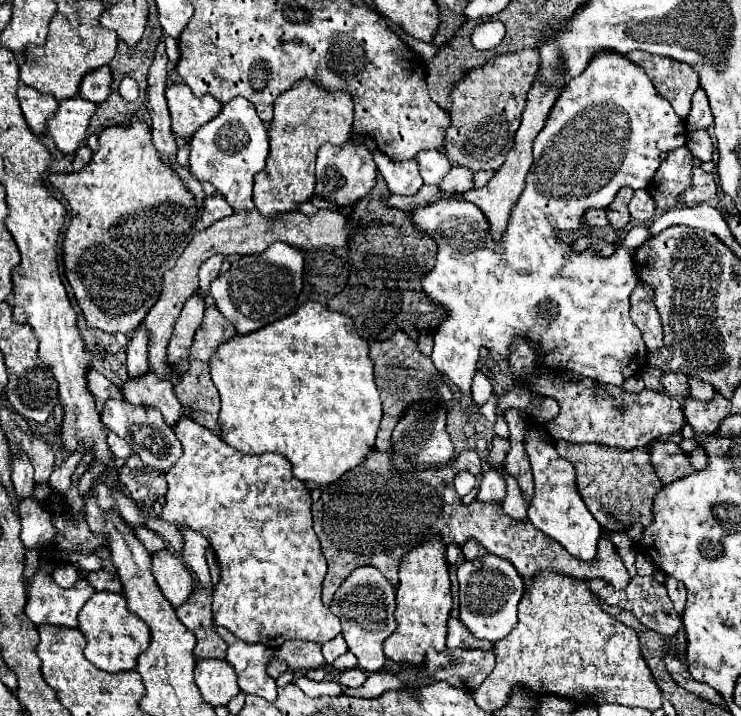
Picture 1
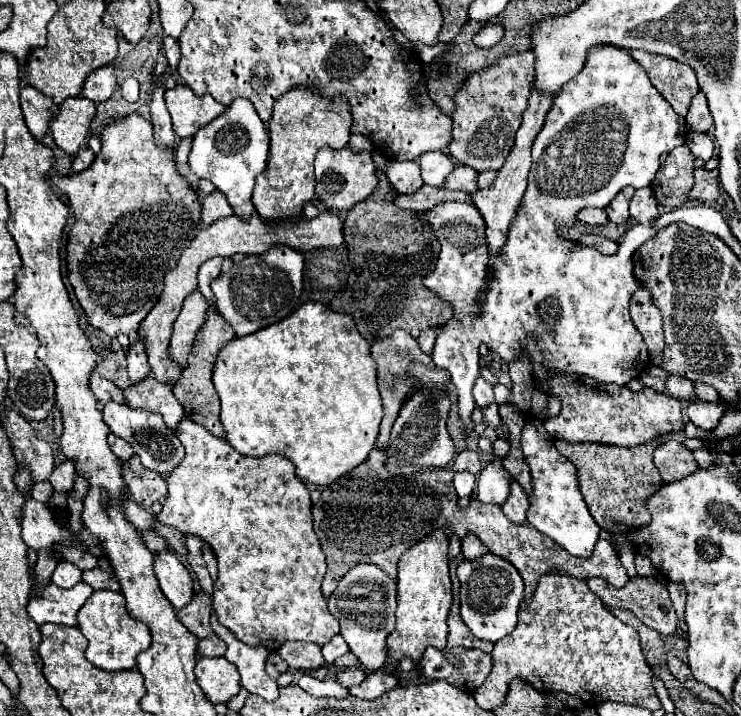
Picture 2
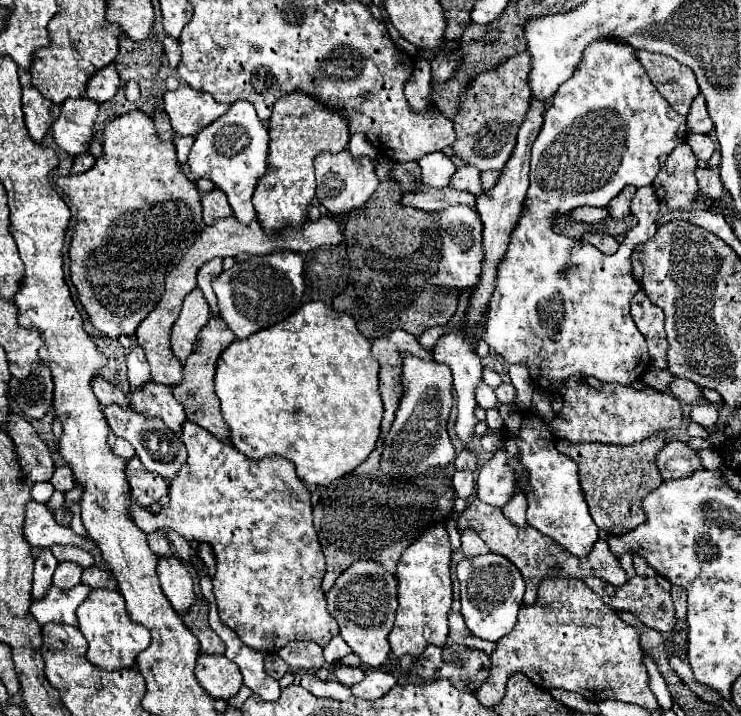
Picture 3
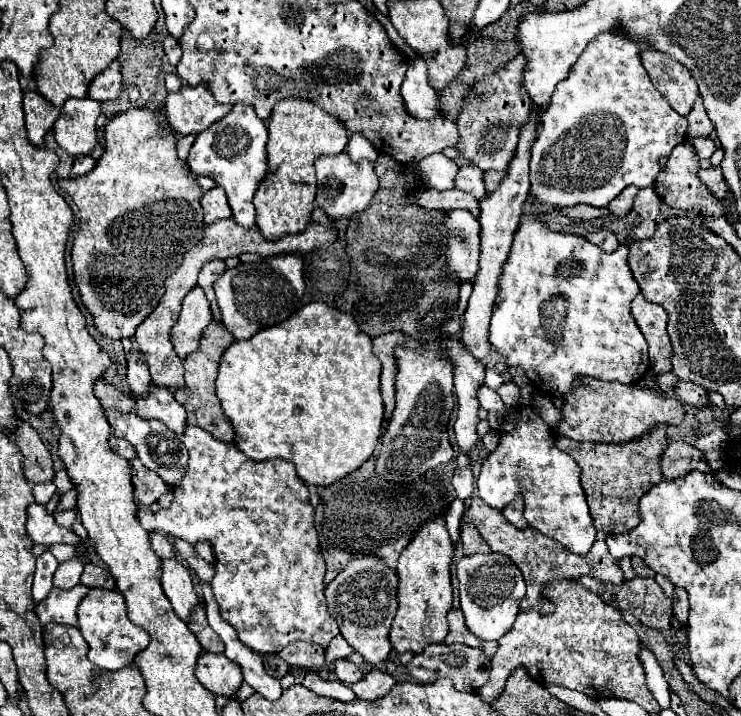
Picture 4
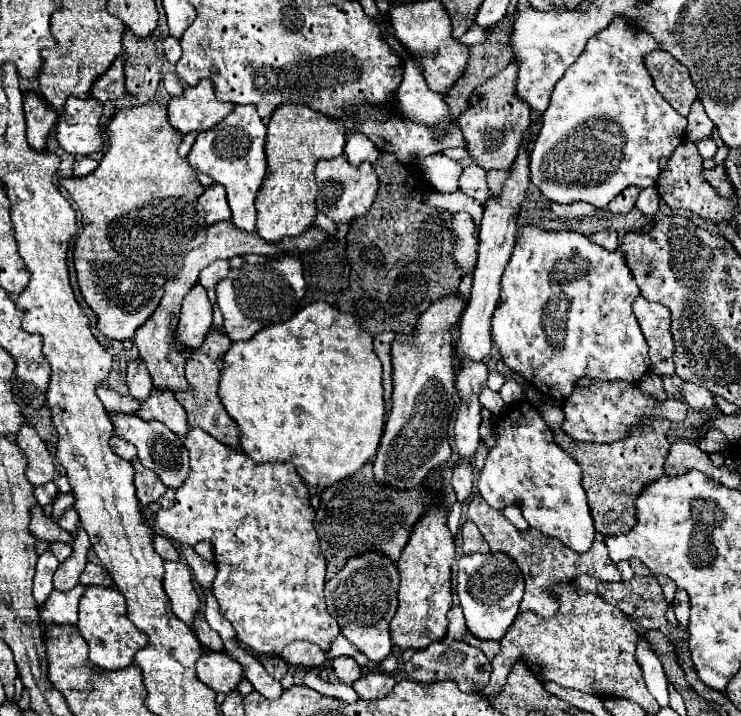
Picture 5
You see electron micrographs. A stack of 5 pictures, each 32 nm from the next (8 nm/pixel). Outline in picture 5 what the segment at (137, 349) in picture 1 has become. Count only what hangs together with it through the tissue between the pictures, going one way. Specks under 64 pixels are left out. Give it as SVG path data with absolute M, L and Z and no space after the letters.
M140 358L128 364L128 388L130 396L136 400L142 400L148 396L148 392L152 392L152 378Z

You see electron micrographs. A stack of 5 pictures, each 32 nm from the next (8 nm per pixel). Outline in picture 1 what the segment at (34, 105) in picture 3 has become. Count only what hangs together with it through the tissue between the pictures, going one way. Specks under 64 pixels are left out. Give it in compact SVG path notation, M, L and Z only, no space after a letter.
M24 84L18 86L16 96L18 96L20 108L26 116L30 130L36 132L36 136L40 136L40 132L46 130L46 118L52 116L58 108L56 98L50 94L42 94L42 92L38 92L30 86L24 86Z

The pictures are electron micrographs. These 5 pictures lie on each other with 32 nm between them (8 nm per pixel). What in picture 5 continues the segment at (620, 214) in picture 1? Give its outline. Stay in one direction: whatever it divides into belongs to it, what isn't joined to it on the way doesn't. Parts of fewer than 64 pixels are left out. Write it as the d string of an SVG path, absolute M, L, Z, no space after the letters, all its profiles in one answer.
M636 186L626 188L624 192L620 192L620 196L616 196L616 198L608 204L608 210L614 212L614 214L626 214L626 212L630 212L630 210L634 208L634 204L636 204L638 194L640 194L640 188L636 188Z

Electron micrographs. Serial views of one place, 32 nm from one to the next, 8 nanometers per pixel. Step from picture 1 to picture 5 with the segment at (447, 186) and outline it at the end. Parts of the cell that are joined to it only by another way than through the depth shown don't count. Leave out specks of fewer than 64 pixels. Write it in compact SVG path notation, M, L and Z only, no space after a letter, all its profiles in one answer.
M470 164L462 170L462 174L458 178L458 188L482 204L484 204L484 200L488 200L488 196L492 196L486 186L486 170L482 170L476 164Z

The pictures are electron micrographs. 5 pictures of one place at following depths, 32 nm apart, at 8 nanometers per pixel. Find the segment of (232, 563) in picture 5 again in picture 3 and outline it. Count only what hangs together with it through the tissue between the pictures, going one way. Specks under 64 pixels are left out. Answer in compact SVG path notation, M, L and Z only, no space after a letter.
M188 420L182 424L180 434L188 458L168 484L170 502L162 506L158 514L144 510L136 502L130 504L130 516L136 526L144 532L172 528L174 532L180 532L180 536L184 536L186 540L192 538L212 546L218 562L218 572L212 582L220 620L222 624L232 628L246 646L266 652L278 652L284 644L292 640L308 640L326 646L332 636L338 634L338 622L330 616L326 608L326 596L320 590L326 562L316 530L312 526L310 492L296 476L294 464L280 456L268 456L262 460L246 458L244 454L236 452L232 444L218 440L216 436Z

